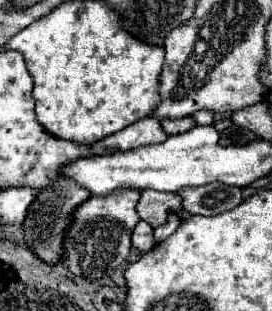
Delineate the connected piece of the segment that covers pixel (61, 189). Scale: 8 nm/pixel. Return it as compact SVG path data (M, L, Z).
M58 182L56 186L50 186L50 188L44 188L38 198L34 200L34 204L30 204L28 208L28 214L26 214L26 220L22 224L24 228L24 244L42 260L46 262L48 266L56 266L58 262L64 260L64 234L66 234L66 228L70 226L70 220L72 220L72 214L74 210L84 204L88 198L90 198L90 190L82 188L80 184L76 182Z

